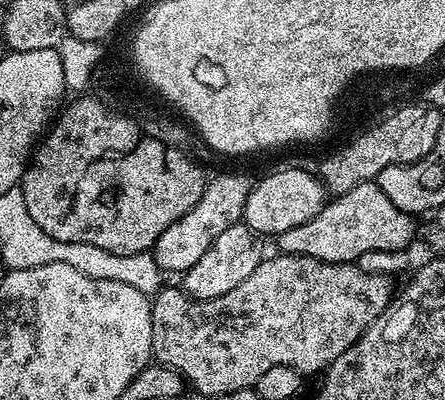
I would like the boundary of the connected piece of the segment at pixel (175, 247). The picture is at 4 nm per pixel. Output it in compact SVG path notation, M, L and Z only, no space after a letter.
M224 172L221 176L216 176L207 181L204 186L204 193L199 202L193 206L189 212L182 214L178 222L174 222L158 234L155 246L150 249L152 257L158 262L158 266L165 274L183 274L210 250L214 238L222 234L222 230L241 223L246 206L246 198L250 194L253 181L247 180L240 172Z

